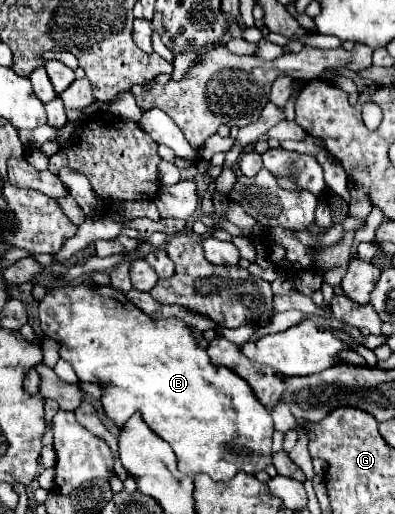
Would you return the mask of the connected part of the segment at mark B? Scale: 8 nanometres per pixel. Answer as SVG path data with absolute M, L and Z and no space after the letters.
M78 285L78 287L60 287L60 289L52 289L52 291L46 293L46 297L40 301L40 327L42 327L42 331L44 331L46 337L56 339L58 343L62 343L60 357L62 357L64 361L68 361L68 363L74 367L74 371L76 371L76 375L78 375L80 381L92 381L92 383L96 381L96 383L102 385L104 393L102 393L102 399L100 399L100 401L102 401L102 405L104 405L106 415L120 427L120 425L124 425L124 421L126 421L132 413L140 411L140 413L142 413L142 419L148 423L148 427L150 427L158 437L162 437L166 443L170 443L172 451L174 451L176 457L178 457L178 469L180 469L182 473L186 473L186 475L206 473L206 475L210 475L214 481L228 481L228 479L232 479L238 471L244 471L244 473L254 475L254 473L258 473L258 471L264 471L268 465L272 465L272 453L274 453L274 451L272 451L274 421L272 421L270 411L268 411L262 403L258 403L258 397L254 395L252 387L250 387L238 373L234 373L232 369L216 367L216 365L210 363L206 351L202 351L202 349L196 345L196 341L194 341L194 337L192 337L192 331L190 331L182 321L176 321L176 319L168 319L168 321L150 319L150 317L144 315L138 307L134 307L134 305L126 299L126 295L124 295L122 291L118 291L118 289L114 289L114 287L102 287L102 285L100 285L100 287L96 287L96 285L94 285L94 287L88 287L88 285Z

